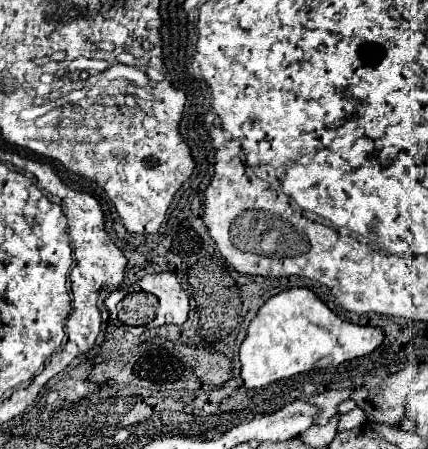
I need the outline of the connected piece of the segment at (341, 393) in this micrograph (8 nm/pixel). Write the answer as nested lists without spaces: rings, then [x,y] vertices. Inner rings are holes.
[[[337,389],[337,391],[325,391],[325,393],[311,397],[309,403],[321,407],[321,415],[315,419],[315,425],[325,425],[337,413],[339,403],[349,399],[351,393],[353,393],[353,389]]]

